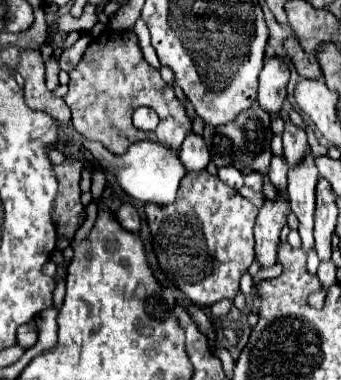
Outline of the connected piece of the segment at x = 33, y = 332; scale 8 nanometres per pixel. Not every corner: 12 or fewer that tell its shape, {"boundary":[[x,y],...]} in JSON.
{"boundary":[[35,320],[17,328],[17,344],[21,348],[35,346]]}

